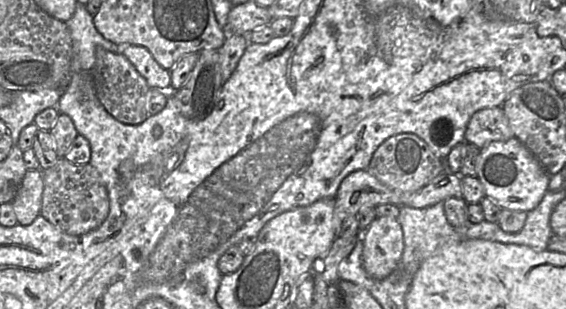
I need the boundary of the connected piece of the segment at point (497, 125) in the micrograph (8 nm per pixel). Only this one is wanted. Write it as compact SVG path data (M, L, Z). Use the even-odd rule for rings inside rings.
M502 106L484 108L474 113L465 132L465 142L479 149L492 141L507 141L512 137L514 133Z

